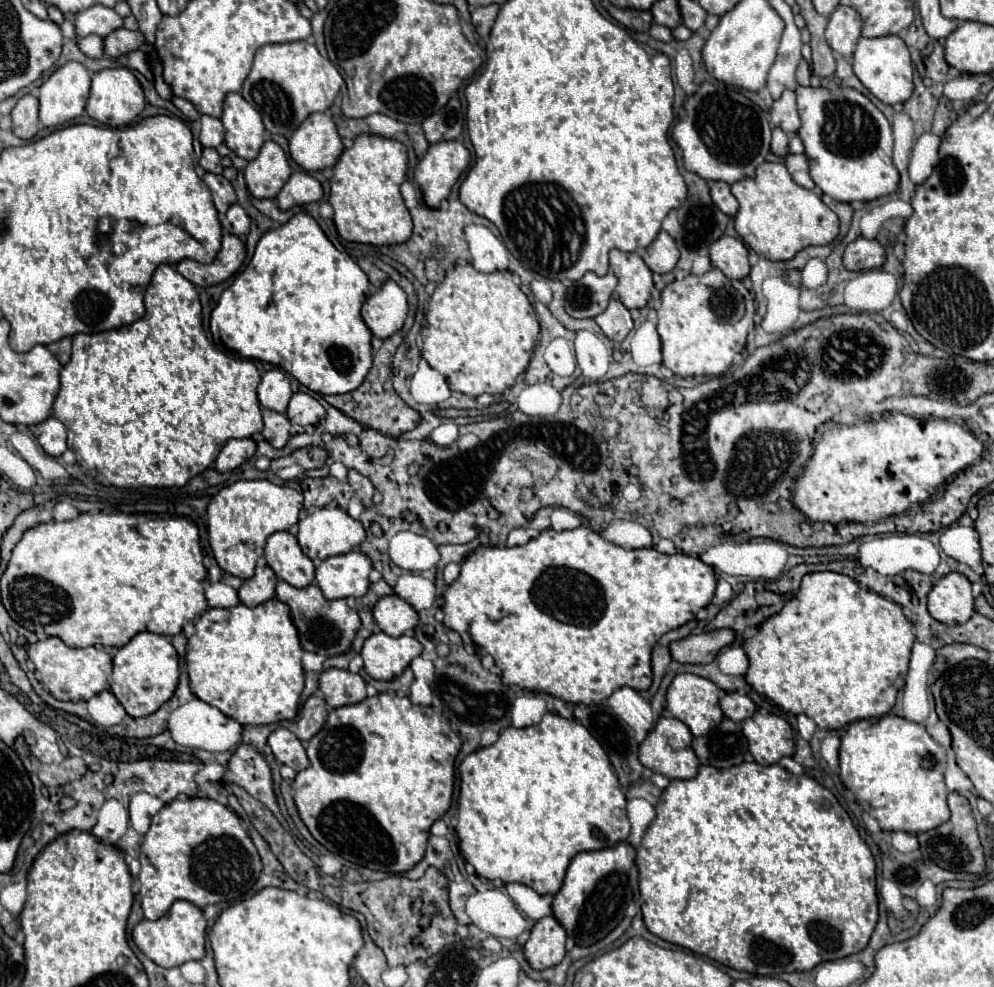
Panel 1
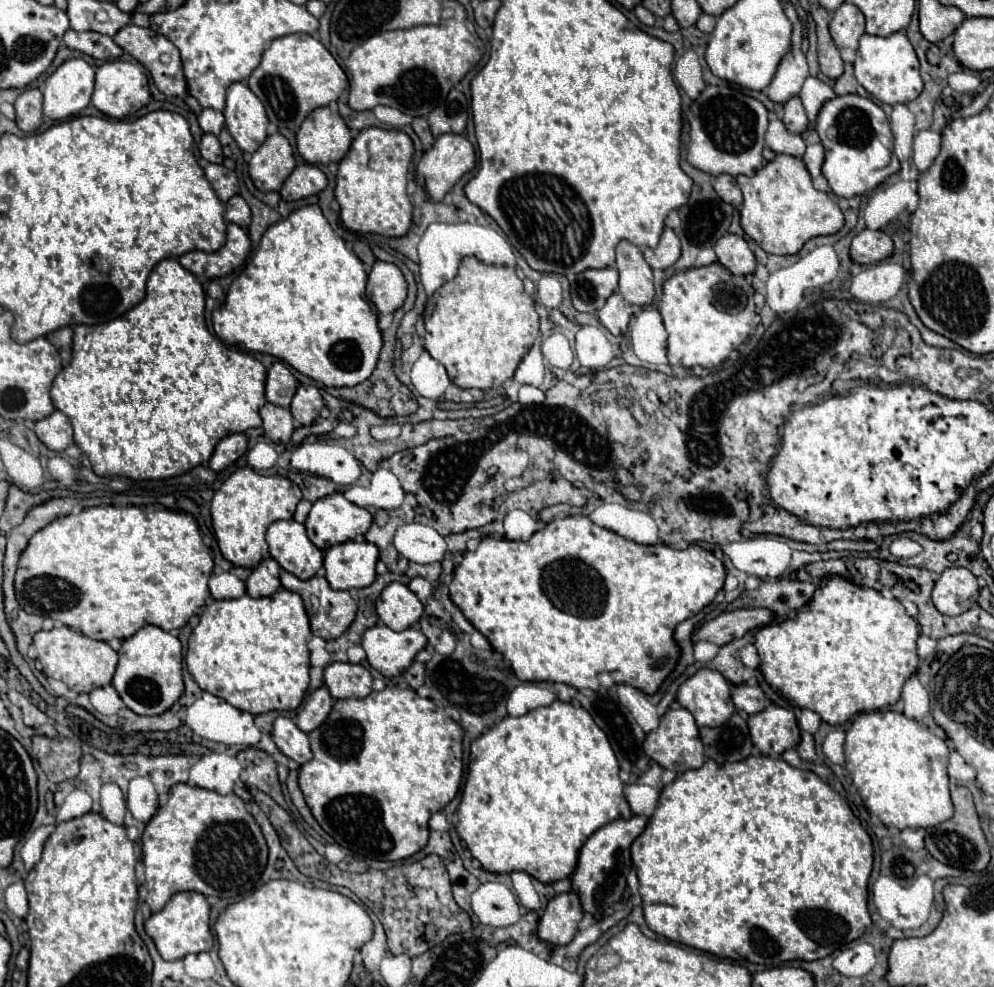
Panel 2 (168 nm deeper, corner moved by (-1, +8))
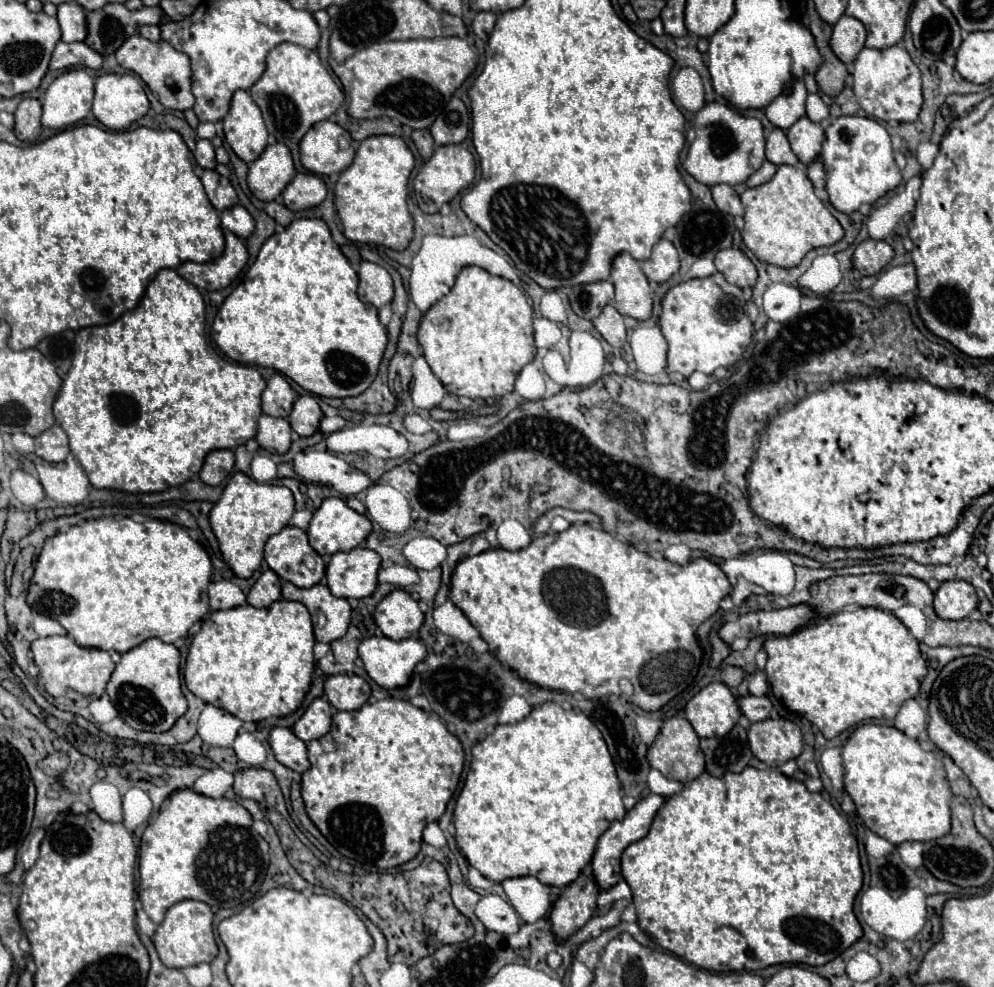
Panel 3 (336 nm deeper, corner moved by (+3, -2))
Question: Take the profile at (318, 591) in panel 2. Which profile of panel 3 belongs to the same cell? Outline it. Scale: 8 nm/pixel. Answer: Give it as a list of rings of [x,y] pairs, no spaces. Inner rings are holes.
[[[284,582],[282,596],[286,600],[302,602],[308,608],[318,642],[334,642],[346,634],[350,624],[350,604],[344,598],[332,596],[328,586],[316,584],[312,588],[296,588],[294,584]]]

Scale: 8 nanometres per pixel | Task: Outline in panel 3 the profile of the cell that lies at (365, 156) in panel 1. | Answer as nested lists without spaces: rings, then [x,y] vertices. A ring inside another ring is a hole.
[[[370,136],[360,142],[356,156],[352,164],[340,172],[340,180],[334,188],[334,204],[336,212],[342,220],[344,236],[352,242],[364,242],[364,244],[382,244],[394,250],[404,250],[408,242],[412,240],[412,216],[408,212],[408,176],[414,168],[414,154],[406,146],[406,142],[398,136]]]

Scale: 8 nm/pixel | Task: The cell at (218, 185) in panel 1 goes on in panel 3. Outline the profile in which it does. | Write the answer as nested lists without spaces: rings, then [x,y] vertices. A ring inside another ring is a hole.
[[[204,170],[202,184],[204,184],[208,200],[212,202],[212,206],[218,212],[222,212],[224,208],[232,208],[232,206],[238,204],[238,196],[236,196],[236,190],[232,188],[230,180],[222,178],[216,170]]]

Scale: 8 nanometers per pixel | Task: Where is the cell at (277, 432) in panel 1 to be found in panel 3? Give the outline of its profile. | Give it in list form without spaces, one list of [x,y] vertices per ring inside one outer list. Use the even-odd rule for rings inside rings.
[[[262,414],[258,420],[256,442],[270,454],[286,454],[290,448],[290,442],[292,442],[292,432],[290,432],[288,420]]]

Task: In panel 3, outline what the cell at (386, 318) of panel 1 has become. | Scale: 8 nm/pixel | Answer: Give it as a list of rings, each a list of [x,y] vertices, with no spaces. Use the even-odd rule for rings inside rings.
[[[362,260],[358,276],[360,276],[358,296],[364,302],[368,302],[368,304],[372,304],[376,308],[382,308],[384,304],[392,302],[392,298],[394,298],[392,276],[382,266]]]

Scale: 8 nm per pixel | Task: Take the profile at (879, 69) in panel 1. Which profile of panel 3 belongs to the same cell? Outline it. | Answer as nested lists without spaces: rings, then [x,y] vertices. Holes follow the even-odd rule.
[[[890,46],[884,50],[864,48],[854,60],[854,92],[856,102],[866,110],[868,116],[876,120],[898,120],[898,122],[914,122],[918,118],[922,106],[922,84],[920,70],[908,56],[902,46]]]

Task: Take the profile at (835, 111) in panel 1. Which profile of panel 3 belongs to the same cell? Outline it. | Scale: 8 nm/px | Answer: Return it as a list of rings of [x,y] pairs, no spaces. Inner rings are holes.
[[[840,116],[824,130],[822,162],[826,170],[826,192],[830,204],[838,212],[854,212],[860,204],[874,204],[888,190],[894,190],[900,182],[900,170],[894,164],[894,152],[886,128],[874,118],[866,116]]]

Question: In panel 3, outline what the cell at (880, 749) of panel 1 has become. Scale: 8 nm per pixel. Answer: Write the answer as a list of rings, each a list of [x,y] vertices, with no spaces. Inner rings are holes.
[[[862,724],[842,748],[844,788],[856,804],[864,824],[892,844],[908,840],[928,842],[950,832],[952,792],[944,764],[932,752],[920,748],[918,740],[908,738],[894,726]]]

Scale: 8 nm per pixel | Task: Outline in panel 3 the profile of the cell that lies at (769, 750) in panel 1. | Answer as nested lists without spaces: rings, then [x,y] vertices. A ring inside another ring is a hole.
[[[768,718],[750,724],[748,740],[752,754],[772,768],[782,766],[802,752],[800,728],[784,718]]]

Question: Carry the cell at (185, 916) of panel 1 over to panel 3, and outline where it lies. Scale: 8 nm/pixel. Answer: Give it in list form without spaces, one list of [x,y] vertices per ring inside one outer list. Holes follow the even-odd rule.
[[[198,900],[176,902],[166,912],[164,922],[156,928],[156,934],[152,938],[162,964],[168,968],[186,968],[200,962],[212,962],[218,954],[218,946],[212,934],[212,918],[214,914],[210,906],[204,902],[198,902]]]

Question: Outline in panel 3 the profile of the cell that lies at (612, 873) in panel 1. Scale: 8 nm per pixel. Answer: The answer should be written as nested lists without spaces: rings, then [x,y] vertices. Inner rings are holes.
[[[648,794],[632,810],[626,812],[626,818],[624,820],[612,822],[610,828],[600,836],[600,840],[596,844],[596,850],[594,850],[594,856],[592,856],[592,862],[590,862],[592,872],[596,872],[596,886],[600,890],[608,890],[608,888],[612,888],[614,884],[620,882],[620,878],[622,878],[622,872],[620,872],[620,856],[622,856],[624,848],[628,844],[632,844],[632,842],[636,842],[636,840],[640,840],[640,838],[644,838],[648,834],[650,824],[652,824],[652,818],[658,812],[658,808],[662,806],[662,802],[664,802],[662,796]]]

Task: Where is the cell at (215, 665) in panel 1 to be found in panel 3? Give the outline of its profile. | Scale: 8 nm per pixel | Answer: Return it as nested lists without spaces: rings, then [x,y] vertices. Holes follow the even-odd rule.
[[[276,600],[268,608],[244,604],[232,610],[210,612],[190,644],[184,682],[194,696],[228,710],[244,722],[288,716],[296,712],[310,688],[314,644],[308,608],[300,602]]]

